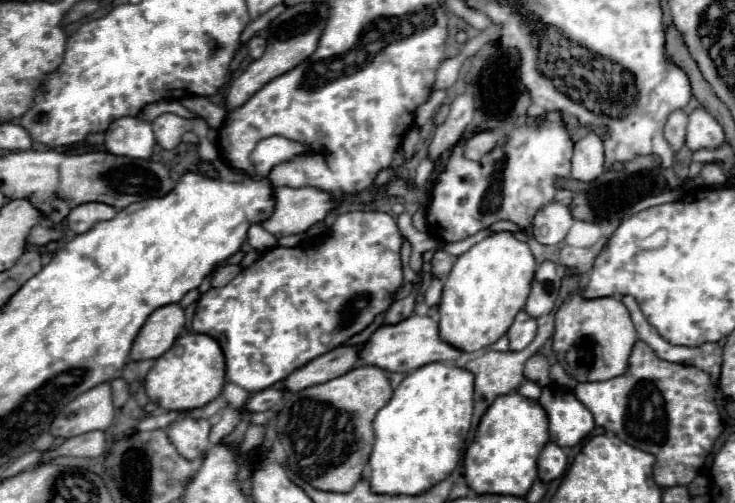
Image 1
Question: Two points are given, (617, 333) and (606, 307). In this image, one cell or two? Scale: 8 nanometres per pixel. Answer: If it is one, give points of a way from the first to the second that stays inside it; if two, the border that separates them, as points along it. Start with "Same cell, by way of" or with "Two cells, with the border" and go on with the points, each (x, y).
Same cell, by way of (608, 319)

